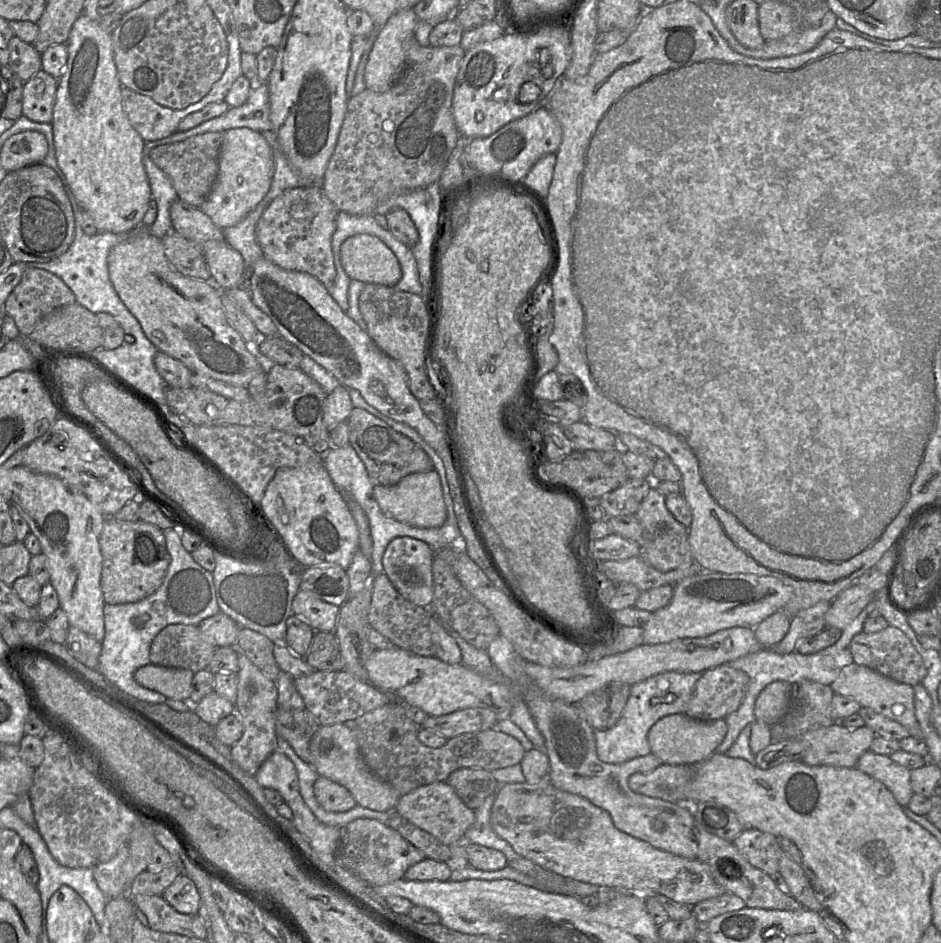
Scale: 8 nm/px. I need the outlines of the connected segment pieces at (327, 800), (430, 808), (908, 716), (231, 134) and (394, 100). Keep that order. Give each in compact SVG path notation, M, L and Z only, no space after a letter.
M318 776L313 791L318 804L328 812L346 812L357 805L346 787L323 776Z
M446 781L420 786L401 796L394 809L410 823L430 833L447 846L462 839L475 821L474 810L465 805Z
M852 663L840 671L830 685L834 693L852 698L862 707L869 708L903 725L910 736L922 738L922 731L915 713L915 692L911 685L896 682L862 665Z
M245 127L225 131L220 148L217 179L200 210L222 230L236 225L266 196L274 170L272 149L260 132Z
M414 35L404 41L406 65L399 79L385 92L365 89L348 99L335 150L327 165L322 189L339 212L374 215L377 206L392 196L437 182L459 139L453 113L454 85L465 56L460 46L423 47Z

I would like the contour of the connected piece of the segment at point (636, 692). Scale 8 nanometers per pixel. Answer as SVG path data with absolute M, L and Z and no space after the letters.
M664 672L638 682L631 687L629 698L617 723L606 730L595 730L598 758L606 763L618 764L651 753L647 735L661 718L686 712L696 682L702 673Z

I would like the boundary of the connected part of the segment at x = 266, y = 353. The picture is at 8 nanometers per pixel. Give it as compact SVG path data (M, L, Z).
M279 335L266 337L261 342L258 341L258 349L267 361L288 368L299 367L304 356L297 346Z

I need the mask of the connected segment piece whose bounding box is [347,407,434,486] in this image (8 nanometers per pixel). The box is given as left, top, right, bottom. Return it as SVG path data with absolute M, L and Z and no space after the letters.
M353 407L347 422L349 444L363 461L374 486L395 485L409 474L434 470L434 465L424 450L366 410Z

